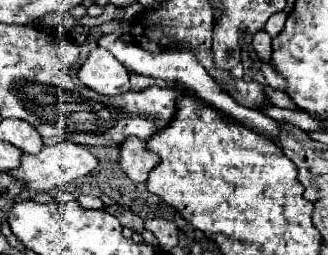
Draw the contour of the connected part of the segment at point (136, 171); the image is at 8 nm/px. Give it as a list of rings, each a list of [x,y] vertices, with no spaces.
[[[126,139],[120,145],[120,165],[124,169],[124,173],[136,181],[136,183],[144,183],[148,179],[148,173],[152,167],[158,165],[158,155],[150,153],[144,149],[144,141],[142,139]]]

